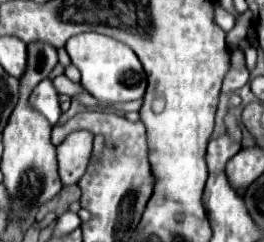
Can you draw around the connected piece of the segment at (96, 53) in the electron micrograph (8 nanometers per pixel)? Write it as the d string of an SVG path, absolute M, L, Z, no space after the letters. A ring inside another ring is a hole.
M83 32L83 34L69 38L69 42L65 44L65 50L71 56L71 62L81 72L83 88L97 100L101 100L101 102L129 102L129 100L143 98L143 94L147 90L147 76L143 72L139 58L127 44L121 44L119 40L113 40L105 34Z

